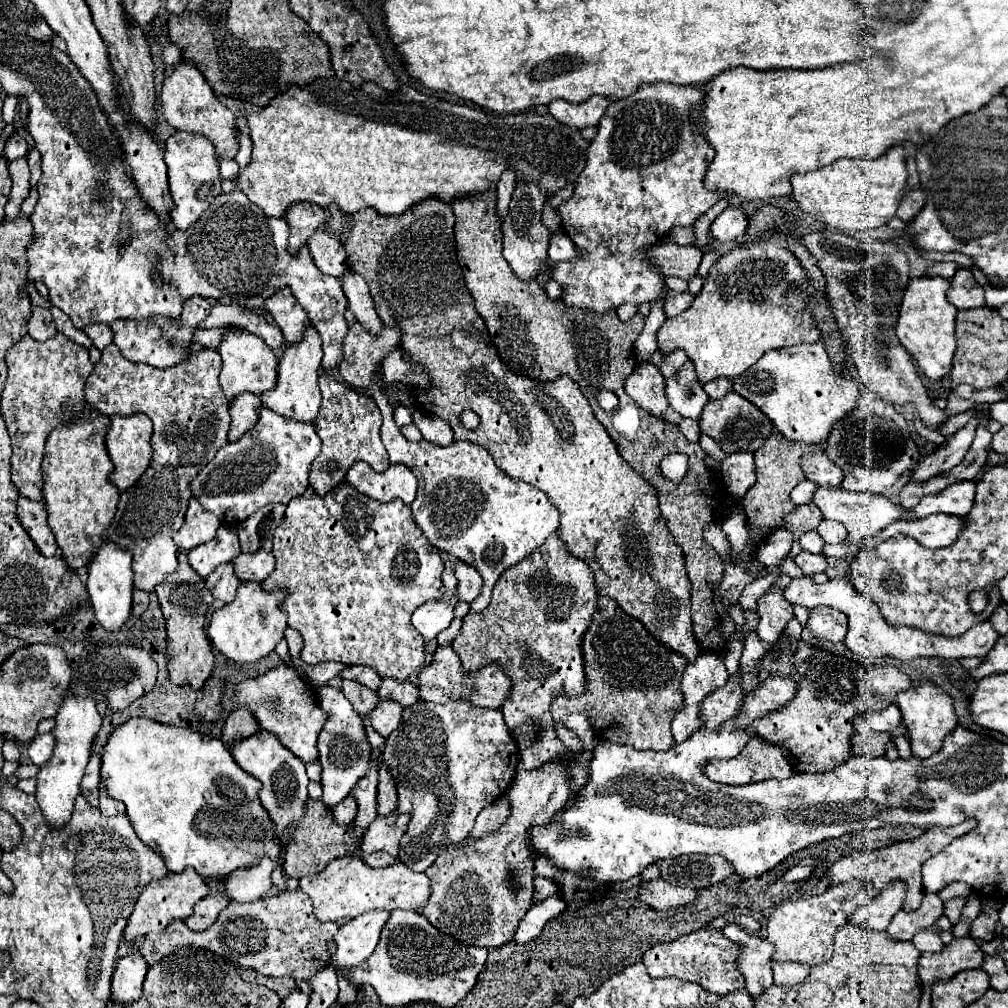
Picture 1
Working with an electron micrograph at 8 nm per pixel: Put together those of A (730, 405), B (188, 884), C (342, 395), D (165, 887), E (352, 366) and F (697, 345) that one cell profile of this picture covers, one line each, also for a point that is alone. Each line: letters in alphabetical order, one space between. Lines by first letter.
A
B D
C
E
F

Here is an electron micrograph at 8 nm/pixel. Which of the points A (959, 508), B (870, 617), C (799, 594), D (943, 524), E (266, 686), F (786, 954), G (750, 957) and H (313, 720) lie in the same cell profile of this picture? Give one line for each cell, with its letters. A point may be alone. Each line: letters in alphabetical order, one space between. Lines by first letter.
A
B C
D
E H
F
G

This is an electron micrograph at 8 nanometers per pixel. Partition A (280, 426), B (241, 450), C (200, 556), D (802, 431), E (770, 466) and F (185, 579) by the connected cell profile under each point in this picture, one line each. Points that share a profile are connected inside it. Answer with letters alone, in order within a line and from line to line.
A B
C
D
E
F

